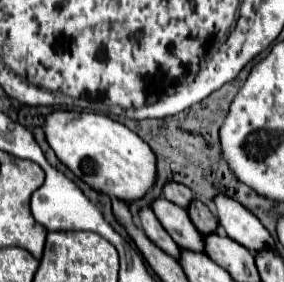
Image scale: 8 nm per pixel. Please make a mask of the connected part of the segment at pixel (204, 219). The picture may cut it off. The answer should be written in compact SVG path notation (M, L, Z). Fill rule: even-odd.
M192 201L188 215L192 219L192 223L200 229L202 235L212 235L218 229L218 217L202 203L202 201Z

